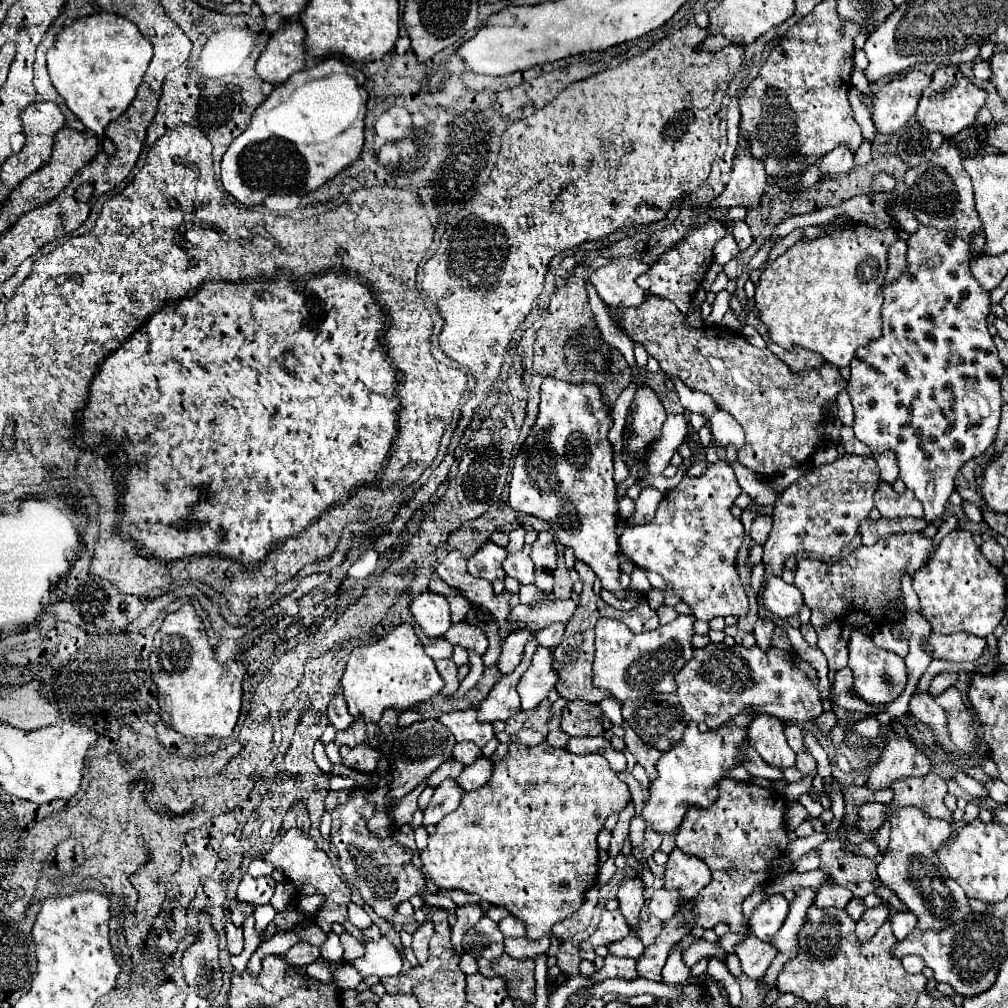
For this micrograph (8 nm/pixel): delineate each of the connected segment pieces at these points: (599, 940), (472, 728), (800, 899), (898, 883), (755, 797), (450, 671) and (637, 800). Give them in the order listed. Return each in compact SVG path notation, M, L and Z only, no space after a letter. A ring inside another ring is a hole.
M602 911L598 929L582 943L582 949L594 949L598 945L612 945L622 941L630 933L630 927L626 925L626 919L620 915L620 911Z
M476 709L446 713L440 717L440 723L444 723L450 729L450 733L456 737L456 741L472 741L478 747L484 747L494 737L492 725L480 723L476 719Z
M796 887L796 899L790 901L790 913L784 921L784 925L778 929L778 933L772 937L770 945L778 949L774 961L770 963L762 983L766 987L774 987L776 985L776 977L778 973L782 971L784 963L796 955L798 951L798 943L796 943L796 935L800 931L800 927L804 925L804 919L806 919L806 911L808 907L814 903L814 895L816 895L816 889L810 889L810 887Z
M900 807L900 811L892 815L890 823L890 845L884 853L882 863L876 867L880 883L894 891L906 909L916 915L916 927L922 931L942 931L966 919L972 913L966 893L948 877L948 871L936 857L938 849L948 839L948 831L963 827L966 822L962 819L952 824L944 823L942 819L928 819L926 815L920 815L916 807Z
M724 779L724 783L720 783L720 797L712 807L688 811L676 833L676 845L702 859L712 871L708 887L704 887L692 903L696 927L712 929L724 921L732 933L746 933L742 903L752 895L756 885L774 879L774 861L786 853L790 841L784 827L784 807L782 795L772 789Z
M440 659L440 661L436 661L436 669L438 669L440 677L446 683L444 689L442 689L442 695L454 695L456 689L458 689L458 685L460 685L460 681L456 677L456 671L458 671L456 663L452 659Z
M622 771L622 773L618 773L618 777L630 787L630 793L632 793L632 801L634 801L634 807L636 807L636 813L640 815L640 811L642 811L642 805L648 801L648 789L642 789L640 787L640 783L632 777L632 773L626 773L626 771Z

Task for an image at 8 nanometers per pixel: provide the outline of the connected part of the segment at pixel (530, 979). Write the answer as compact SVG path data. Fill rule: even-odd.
M510 955L496 959L496 963L478 959L478 971L484 977L502 977L512 1001L518 1001L524 1007L534 1005L534 959L512 959Z

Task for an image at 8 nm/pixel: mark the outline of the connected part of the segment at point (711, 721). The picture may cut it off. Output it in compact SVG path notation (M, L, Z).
M710 643L706 649L694 649L694 659L690 659L682 671L676 675L678 683L678 699L684 709L684 721L700 723L704 721L710 729L720 727L720 723L730 721L734 715L748 711L752 715L770 715L782 723L790 721L810 721L820 715L824 709L820 705L818 693L818 679L816 669L810 667L804 659L796 653L788 653L782 649L772 647L770 651L760 651L758 647L742 647L742 645L724 645L724 643Z

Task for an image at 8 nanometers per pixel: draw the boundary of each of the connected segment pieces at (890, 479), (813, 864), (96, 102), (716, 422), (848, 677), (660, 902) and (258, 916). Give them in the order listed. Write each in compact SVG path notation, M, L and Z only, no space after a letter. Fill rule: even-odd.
M892 451L878 455L876 463L878 463L878 469L880 469L880 481L894 485L894 481L898 479L898 467L896 467L896 457L892 455Z
M810 851L808 855L800 857L794 865L796 865L796 871L800 871L800 873L804 873L804 871L812 871L812 869L818 869L818 865L820 865L820 855L818 855L818 851Z
M96 13L88 17L76 19L72 25L64 27L52 49L48 49L48 73L50 81L56 87L56 91L64 97L66 107L98 137L104 135L104 129L110 121L120 117L132 99L136 97L136 91L142 83L142 77L150 65L152 59L152 45L150 41L138 31L134 23L128 19L122 19L114 13Z
M716 411L708 417L708 425L712 431L712 437L720 443L720 445L728 445L734 443L738 449L745 443L744 429L738 425L738 421L728 415L726 411Z
M846 667L846 669L842 669L842 671L836 673L836 679L832 683L832 697L840 695L842 691L846 691L850 687L852 687L852 671Z
M658 889L654 891L650 903L648 903L648 913L652 913L654 917L658 917L660 921L670 921L672 915L678 911L682 903L682 895L680 891L666 891L666 889Z
M271 903L256 906L253 913L253 917L256 920L256 931L258 931L258 933L263 932L273 921L276 914L277 912Z

